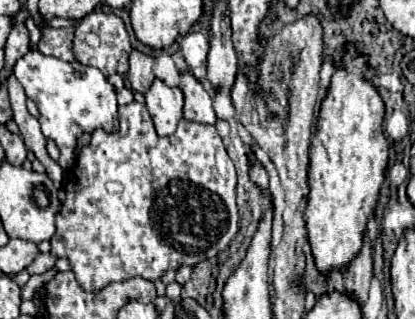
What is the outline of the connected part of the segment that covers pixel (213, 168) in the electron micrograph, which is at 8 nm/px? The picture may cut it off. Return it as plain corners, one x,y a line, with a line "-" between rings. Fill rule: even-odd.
136,101
120,107
120,129
116,133
92,133
90,145
80,149
76,165
68,171
64,189
66,203
56,215
56,233
50,245
56,257
70,259
72,271
84,291
98,291
112,281
130,277
154,281
166,269
178,269
180,265
194,267
226,249
238,231
238,209
234,201
236,171
216,127
182,119
172,137
158,137
146,105

